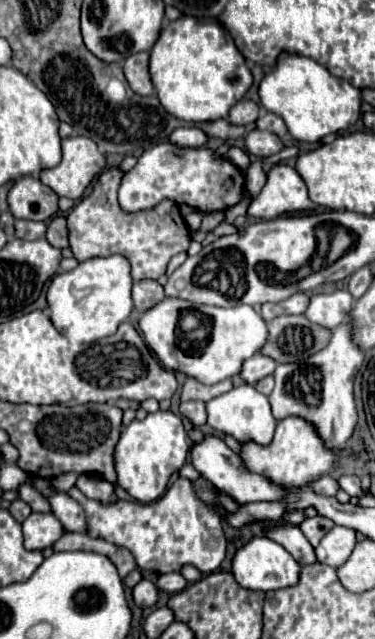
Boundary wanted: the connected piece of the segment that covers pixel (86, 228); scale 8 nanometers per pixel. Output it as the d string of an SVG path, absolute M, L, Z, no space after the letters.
M107 167L95 181L93 191L83 197L67 215L69 229L69 247L77 261L91 257L105 257L121 253L131 263L133 281L141 279L159 279L173 255L187 251L191 243L189 229L177 205L169 199L161 201L153 209L129 213L123 211L117 201L117 191L125 171L121 167Z

